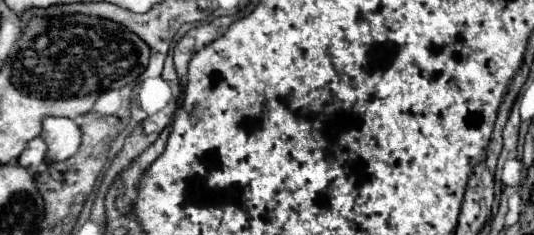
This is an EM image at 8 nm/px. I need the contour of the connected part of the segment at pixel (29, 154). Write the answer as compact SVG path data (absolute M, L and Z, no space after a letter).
M35 137L27 143L27 147L23 149L23 153L19 155L17 163L21 167L37 167L45 161L45 151L47 151L47 145L41 137Z

